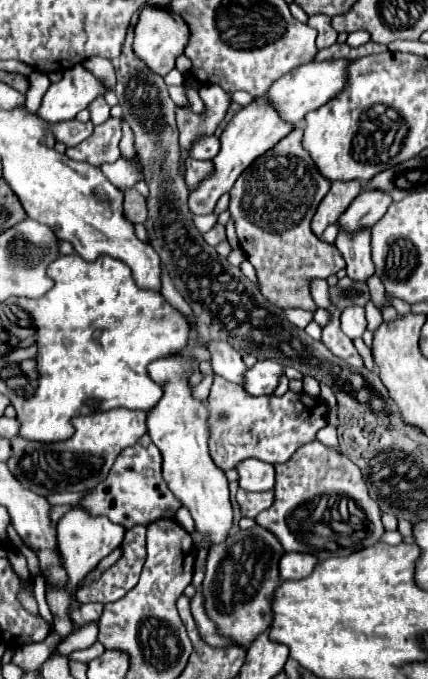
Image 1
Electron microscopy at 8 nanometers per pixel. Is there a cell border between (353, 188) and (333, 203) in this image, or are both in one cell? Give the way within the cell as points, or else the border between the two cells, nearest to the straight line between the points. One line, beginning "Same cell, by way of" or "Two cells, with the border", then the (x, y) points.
Same cell, by way of (341, 195)

